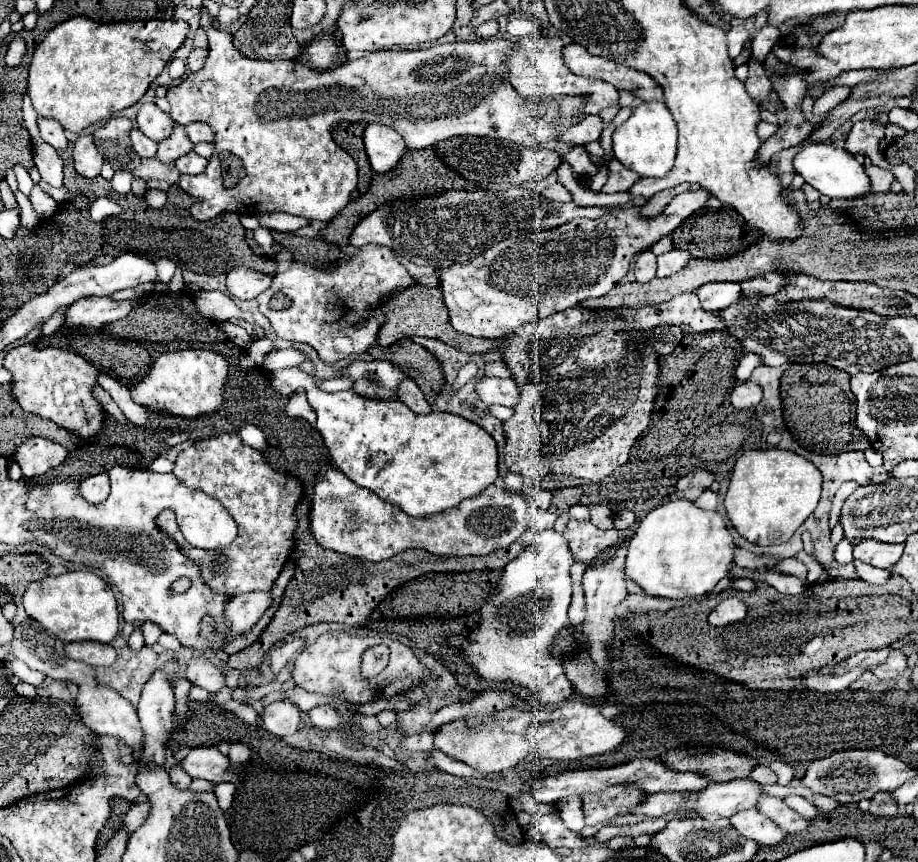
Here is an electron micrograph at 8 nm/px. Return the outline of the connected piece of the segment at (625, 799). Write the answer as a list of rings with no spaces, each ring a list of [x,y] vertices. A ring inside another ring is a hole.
[[[615,784],[601,792],[585,792],[581,794],[585,824],[595,826],[617,814],[631,812],[639,808],[649,794],[631,786],[631,784]]]

